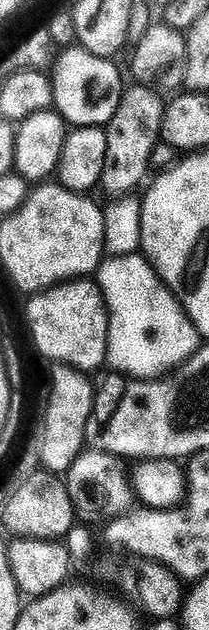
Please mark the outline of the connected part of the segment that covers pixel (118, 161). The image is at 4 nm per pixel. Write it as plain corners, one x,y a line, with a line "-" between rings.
136,84
135,89
128,88
123,95
123,102
113,119
105,127
107,135
107,158
101,189
108,193
111,199
126,198
134,194
134,189
146,182
147,168
151,165
151,152
161,141
163,128
164,98
159,98
153,88
146,84

